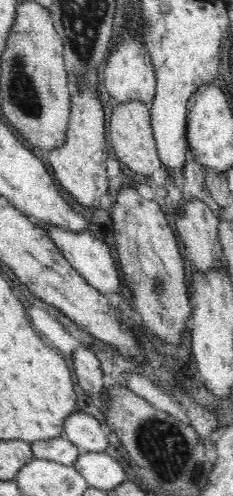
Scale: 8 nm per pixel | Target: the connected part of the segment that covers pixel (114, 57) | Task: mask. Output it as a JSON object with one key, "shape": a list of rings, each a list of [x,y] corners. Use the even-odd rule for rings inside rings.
{"shape":[[[124,39],[115,52],[109,52],[104,67],[104,85],[116,102],[141,101],[150,105],[156,89],[155,69],[142,39]]]}

